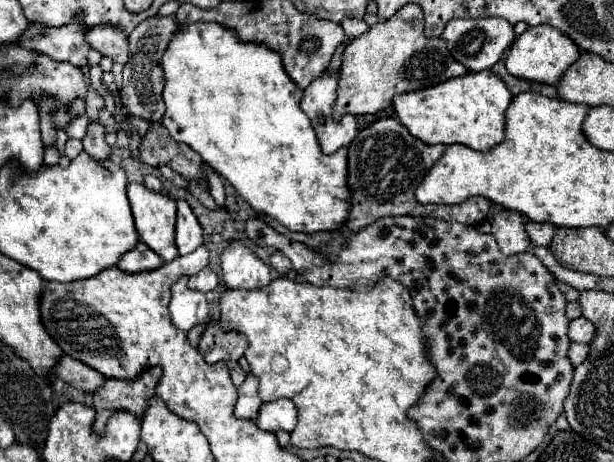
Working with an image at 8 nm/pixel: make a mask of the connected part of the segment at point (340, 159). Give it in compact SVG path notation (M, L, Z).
M192 23L192 25L186 25L176 31L166 53L162 55L162 67L166 73L166 85L164 85L166 113L164 113L162 125L168 129L168 133L174 141L186 143L190 149L194 149L218 175L222 175L224 179L228 179L232 183L232 187L240 193L240 197L244 197L252 205L252 209L278 219L290 231L300 231L300 233L310 235L310 233L318 233L318 231L336 231L336 229L344 227L344 223L350 217L350 207L352 207L352 195L350 195L347 183L348 148L342 147L331 155L322 153L322 147L318 147L318 137L314 135L312 123L306 117L306 113L300 109L302 89L298 89L298 85L294 85L294 81L286 75L280 53L276 53L268 47L262 47L258 43L240 43L238 35L234 35L234 31L228 31L226 27L222 27L218 23Z

